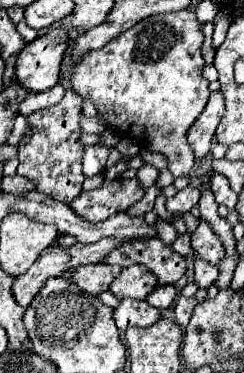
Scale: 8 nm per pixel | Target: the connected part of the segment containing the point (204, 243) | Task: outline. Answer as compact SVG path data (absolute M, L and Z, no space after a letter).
M199 219L199 227L193 233L191 247L211 265L219 265L219 261L225 257L225 249L221 245L221 239L213 233L213 229L203 219Z

